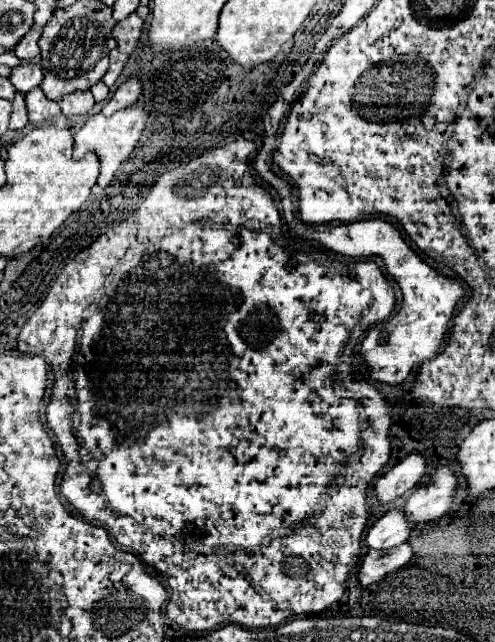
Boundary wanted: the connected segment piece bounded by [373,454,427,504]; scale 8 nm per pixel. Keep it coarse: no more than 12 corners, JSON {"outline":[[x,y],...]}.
{"outline":[[409,454],[373,488],[381,502],[413,490],[425,472],[425,458]]}

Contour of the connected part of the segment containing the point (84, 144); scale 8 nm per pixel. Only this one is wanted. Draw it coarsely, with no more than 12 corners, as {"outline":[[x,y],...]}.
{"outline":[[147,110],[93,116],[75,132],[75,160],[93,150],[107,186],[133,152]]}

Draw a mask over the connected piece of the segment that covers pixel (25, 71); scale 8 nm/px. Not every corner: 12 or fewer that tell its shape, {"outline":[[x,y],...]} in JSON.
{"outline":[[41,64],[13,68],[13,86],[27,94],[43,80]]}

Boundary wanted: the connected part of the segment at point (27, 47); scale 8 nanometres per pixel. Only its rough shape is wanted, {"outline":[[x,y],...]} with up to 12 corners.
{"outline":[[31,30],[15,48],[15,56],[31,60],[39,56],[41,30]]}

